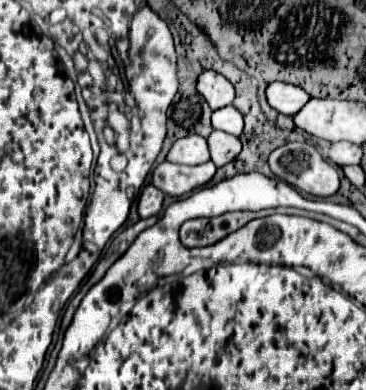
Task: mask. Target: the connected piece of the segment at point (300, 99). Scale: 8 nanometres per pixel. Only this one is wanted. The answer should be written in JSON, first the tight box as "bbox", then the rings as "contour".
{"bbox":[266,81,310,115],"contour":[[[274,81],[266,87],[266,99],[268,99],[268,105],[278,113],[296,115],[296,111],[300,111],[308,103],[310,95],[290,83]]]}

